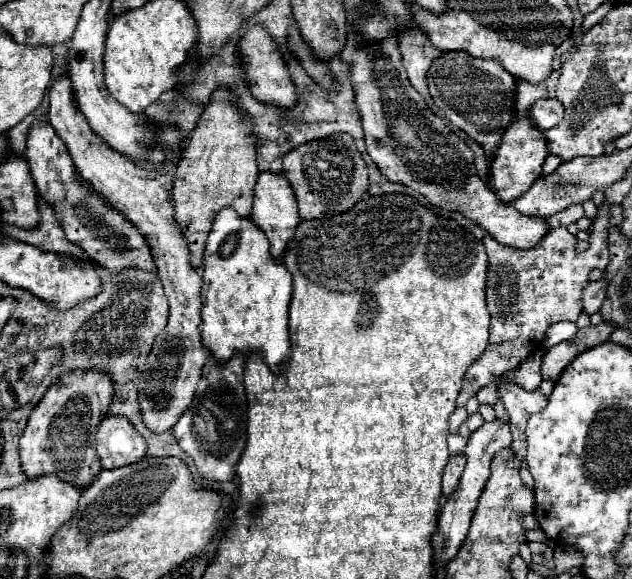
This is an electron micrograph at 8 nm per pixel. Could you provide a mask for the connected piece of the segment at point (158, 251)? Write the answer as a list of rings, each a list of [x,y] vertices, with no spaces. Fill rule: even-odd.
[[[68,73],[60,75],[50,85],[48,99],[50,99],[48,121],[54,127],[56,135],[66,143],[80,175],[88,179],[100,195],[104,195],[120,213],[126,215],[128,221],[132,221],[138,227],[138,231],[144,235],[146,243],[152,249],[158,277],[168,297],[170,315],[168,315],[168,325],[162,333],[162,339],[156,339],[152,345],[152,351],[140,375],[138,393],[140,393],[142,419],[146,427],[150,427],[152,431],[164,433],[190,407],[198,379],[202,375],[202,367],[208,359],[208,353],[204,353],[204,345],[200,337],[202,333],[202,319],[200,319],[202,277],[194,271],[190,263],[186,235],[180,231],[174,219],[172,175],[170,173],[160,175],[156,171],[140,169],[126,155],[110,149],[110,145],[102,141],[88,127],[90,123],[86,115],[82,115],[82,111],[78,109]]]

